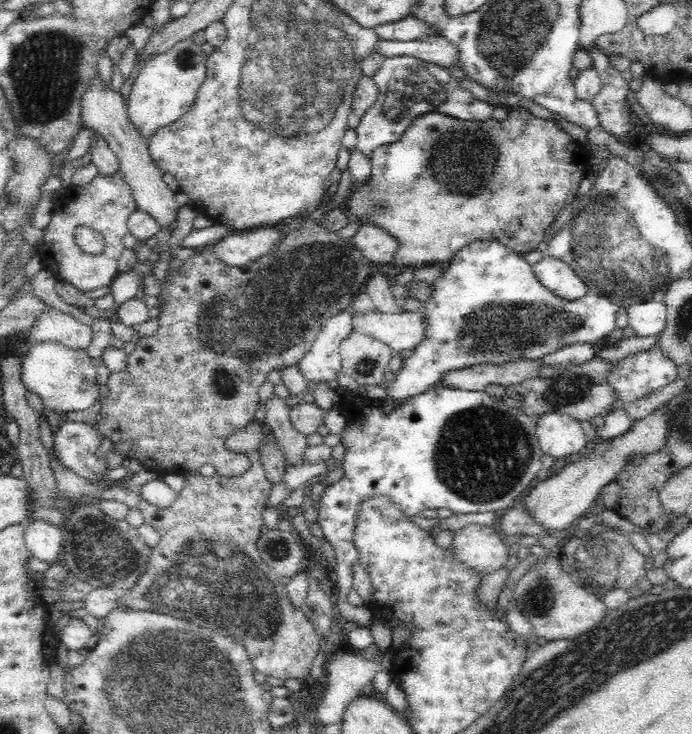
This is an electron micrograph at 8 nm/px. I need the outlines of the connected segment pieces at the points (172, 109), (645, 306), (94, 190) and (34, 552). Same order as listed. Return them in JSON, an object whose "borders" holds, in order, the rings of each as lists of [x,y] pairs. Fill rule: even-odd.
{"borders":[[[[185,38],[167,51],[152,57],[139,71],[127,100],[127,113],[130,122],[144,139],[190,110],[206,78],[206,58],[200,45],[191,38]]],[[[650,297],[638,304],[630,305],[627,309],[629,336],[649,337],[660,335],[667,324],[668,315],[664,300]]],[[[120,172],[112,176],[98,174],[90,184],[86,186],[70,184],[64,196],[57,194],[55,197],[58,198],[58,202],[53,204],[53,217],[50,224],[43,230],[44,241],[38,250],[44,268],[52,272],[58,281],[70,282],[80,292],[85,293],[110,286],[120,274],[118,262],[122,252],[126,250],[122,240],[129,234],[127,222],[129,217],[137,211],[130,185],[126,184]],[[78,226],[86,226],[102,234],[105,243],[102,254],[93,256],[80,251],[74,241],[74,230]]],[[[43,520],[30,522],[25,527],[25,545],[31,556],[48,562],[61,562],[63,532],[58,525]]]]}

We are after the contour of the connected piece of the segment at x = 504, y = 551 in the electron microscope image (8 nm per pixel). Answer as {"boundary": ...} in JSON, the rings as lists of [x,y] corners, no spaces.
{"boundary":[[[469,524],[454,536],[454,559],[466,564],[478,575],[486,576],[501,569],[508,560],[508,546],[498,530],[487,525]]]}

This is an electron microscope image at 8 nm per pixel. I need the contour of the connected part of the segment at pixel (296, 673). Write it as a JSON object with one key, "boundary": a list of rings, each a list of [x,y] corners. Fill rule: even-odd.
{"boundary":[[[255,460],[251,468],[238,477],[215,473],[210,478],[205,478],[200,472],[196,472],[185,478],[184,490],[177,494],[175,503],[166,510],[156,510],[155,506],[140,496],[137,508],[145,523],[156,529],[160,540],[149,550],[145,571],[132,588],[121,593],[116,607],[130,611],[149,610],[218,631],[223,637],[232,637],[245,645],[257,673],[283,681],[293,678],[302,681],[310,674],[314,657],[322,642],[302,610],[294,607],[290,601],[286,585],[281,583],[274,569],[259,555],[257,540],[263,524],[262,511],[273,486],[266,479],[262,464]]]}

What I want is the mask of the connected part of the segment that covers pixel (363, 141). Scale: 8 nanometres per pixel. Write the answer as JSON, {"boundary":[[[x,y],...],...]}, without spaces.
{"boundary":[[[413,56],[385,57],[382,66],[371,79],[378,87],[378,98],[355,128],[357,141],[354,150],[365,158],[371,158],[371,152],[380,145],[400,140],[414,119],[430,112],[439,112],[451,118],[471,122],[482,122],[492,118],[494,106],[477,99],[470,91],[463,89],[457,81],[458,74],[446,67],[424,62]]]}

